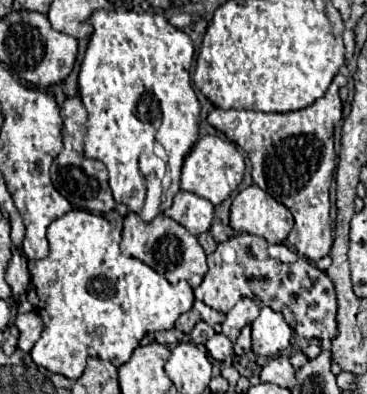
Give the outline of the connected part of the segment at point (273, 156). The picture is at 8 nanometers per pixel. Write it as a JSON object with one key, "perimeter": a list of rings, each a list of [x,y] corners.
{"perimeter":[[[339,73],[329,85],[323,99],[291,113],[259,113],[247,109],[213,109],[207,121],[233,143],[237,143],[253,163],[253,181],[273,199],[283,203],[295,219],[287,241],[299,255],[309,261],[319,261],[331,249],[331,217],[329,217],[329,187],[337,167],[333,149],[335,121],[341,121],[343,105],[339,87],[347,79]]]}

